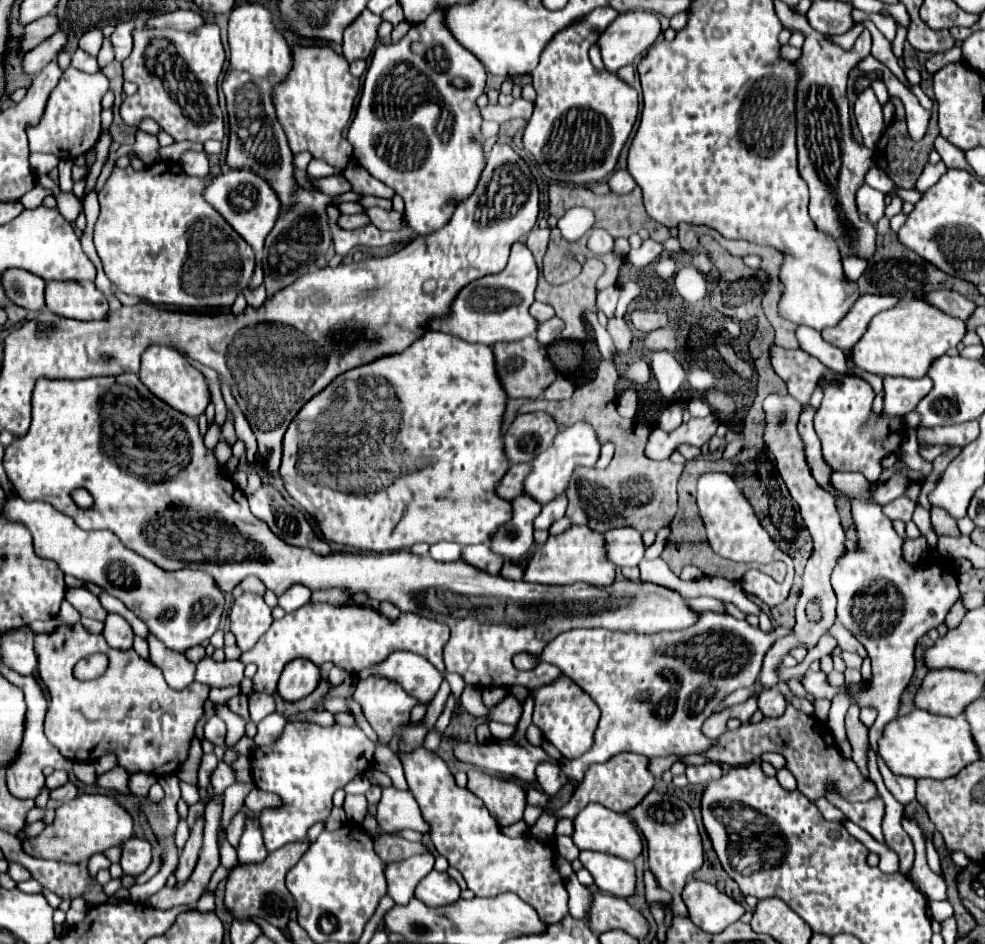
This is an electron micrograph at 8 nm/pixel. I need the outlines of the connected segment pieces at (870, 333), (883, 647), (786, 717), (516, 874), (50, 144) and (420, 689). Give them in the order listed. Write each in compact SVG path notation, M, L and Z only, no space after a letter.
M923 297L903 299L897 307L879 313L871 321L867 333L853 347L853 361L857 367L881 377L901 375L919 379L927 375L929 365L937 357L945 355L947 349L957 347L965 333L965 321L939 311L931 303L925 303Z
M835 471L829 479L829 485L833 485L835 491L851 497L851 511L859 533L859 551L847 551L831 575L831 585L837 593L837 619L857 637L859 643L863 643L873 663L871 687L861 691L859 683L849 685L847 691L859 707L875 707L879 711L873 729L869 729L869 743L877 755L877 765L887 789L899 803L907 805L911 799L915 799L915 779L889 771L883 759L879 759L877 741L881 739L885 725L899 713L901 695L915 673L913 653L917 641L943 623L947 611L959 599L959 589L949 567L919 567L903 561L903 539L883 515L881 505L867 499L871 483L863 475Z
M787 705L787 711L779 719L763 719L761 723L751 723L735 731L727 731L719 739L719 745L707 751L705 755L717 763L747 765L767 751L777 751L787 759L787 769L795 775L797 789L811 801L825 797L827 785L835 785L835 791L851 803L867 801L877 795L875 785L863 779L863 775L851 759L841 755L829 727L823 721L793 709L791 705Z
M419 745L411 753L399 753L405 769L409 791L415 795L423 819L431 825L431 841L435 849L461 871L467 887L477 897L495 897L503 891L513 891L525 903L535 907L545 923L559 923L567 915L567 891L561 879L551 847L523 835L509 839L501 835L497 821L483 807L481 799L471 791L457 787L447 763L435 753Z
M69 67L63 73L59 85L53 89L39 125L27 129L29 149L33 153L35 151L53 153L61 159L77 159L79 155L85 155L87 151L91 151L101 135L101 117L99 117L101 99L107 93L107 89L109 89L109 81L101 71L89 75L83 71L77 71L75 67Z
M397 651L389 655L383 663L375 665L373 669L359 673L359 679L367 679L373 673L379 673L399 683L411 697L415 697L423 705L429 705L433 701L443 681L441 677L443 673L435 671L435 667L431 667L427 659L423 659L421 655L403 653L403 651Z

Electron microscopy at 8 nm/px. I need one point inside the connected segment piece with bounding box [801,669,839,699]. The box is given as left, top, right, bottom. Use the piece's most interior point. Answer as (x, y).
(813, 681)

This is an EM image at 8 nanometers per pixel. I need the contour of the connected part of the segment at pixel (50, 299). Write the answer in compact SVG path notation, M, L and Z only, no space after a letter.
M53 283L45 287L47 309L79 321L107 319L109 303L105 295L95 287L95 283Z

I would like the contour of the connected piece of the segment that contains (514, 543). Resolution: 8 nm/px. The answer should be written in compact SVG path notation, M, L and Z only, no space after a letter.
M519 495L513 501L513 519L505 523L491 541L491 549L503 557L519 559L533 545L533 521L541 511L541 505L527 497Z

